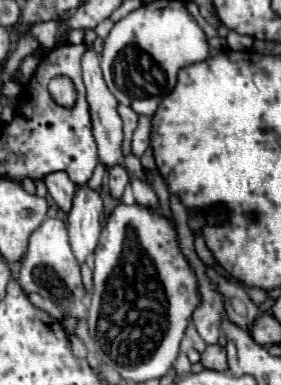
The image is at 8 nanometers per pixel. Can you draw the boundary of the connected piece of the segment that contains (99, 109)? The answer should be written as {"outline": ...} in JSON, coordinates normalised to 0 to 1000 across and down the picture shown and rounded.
{"outline":[[[317,125],[295,145],[295,213],[310,229],[310,270],[317,270],[317,296],[324,296],[324,327],[331,327],[331,353],[345,369],[345,395],[352,395],[352,421],[388,442],[402,431],[416,431],[438,416],[431,400],[431,364],[438,364],[438,343],[431,343],[431,306],[416,291],[416,255],[388,239],[367,197],[359,197],[359,177],[352,177],[352,145],[331,135],[331,125]]]}

